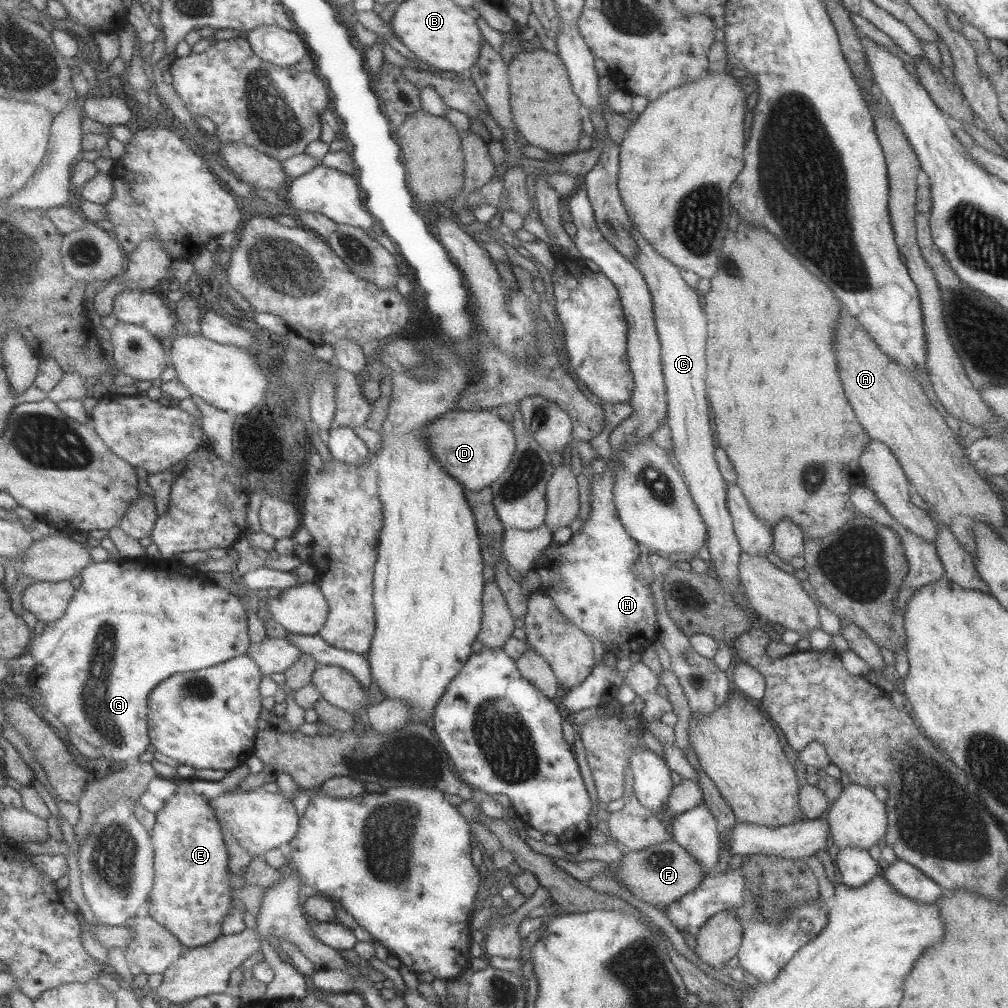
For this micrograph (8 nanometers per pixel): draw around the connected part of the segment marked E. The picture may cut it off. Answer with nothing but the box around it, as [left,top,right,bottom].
[145,786,237,946]

